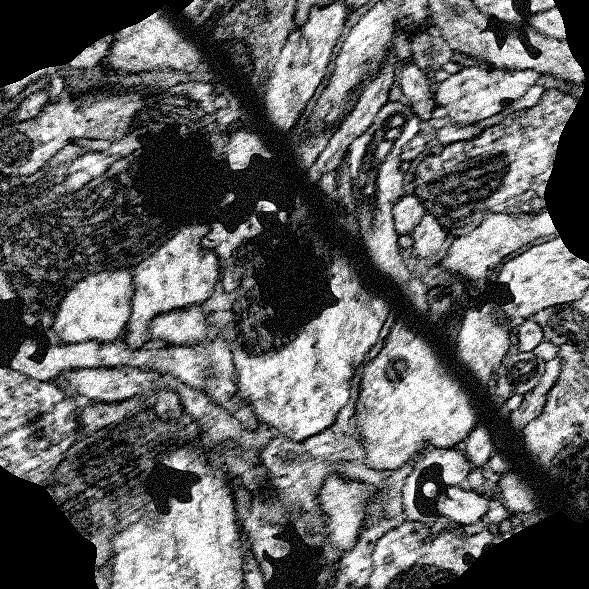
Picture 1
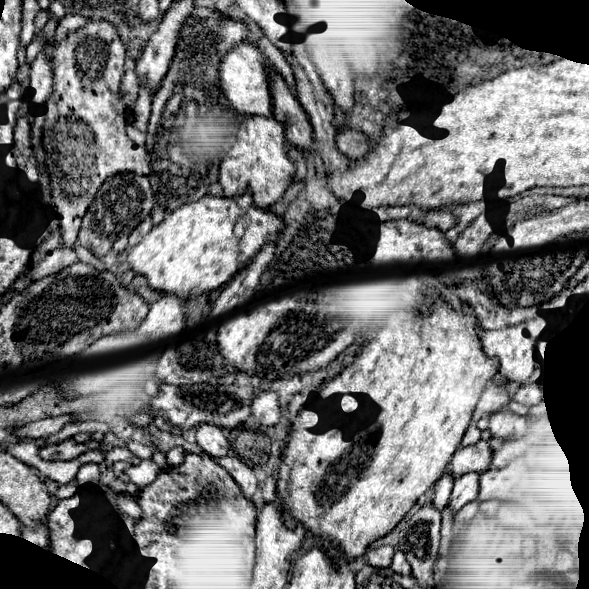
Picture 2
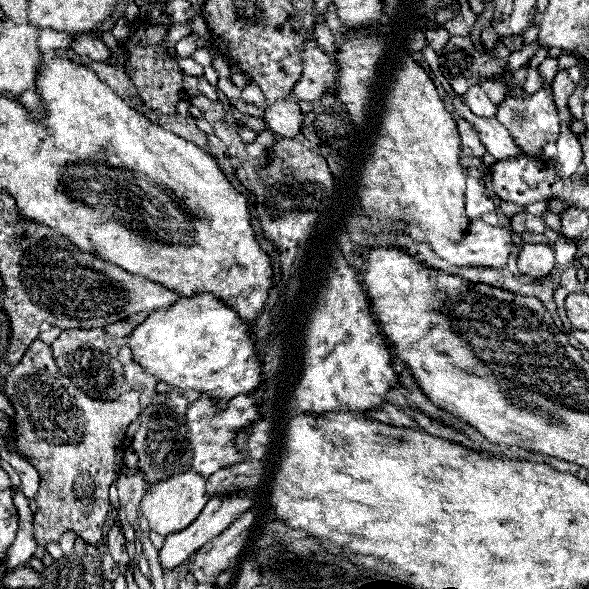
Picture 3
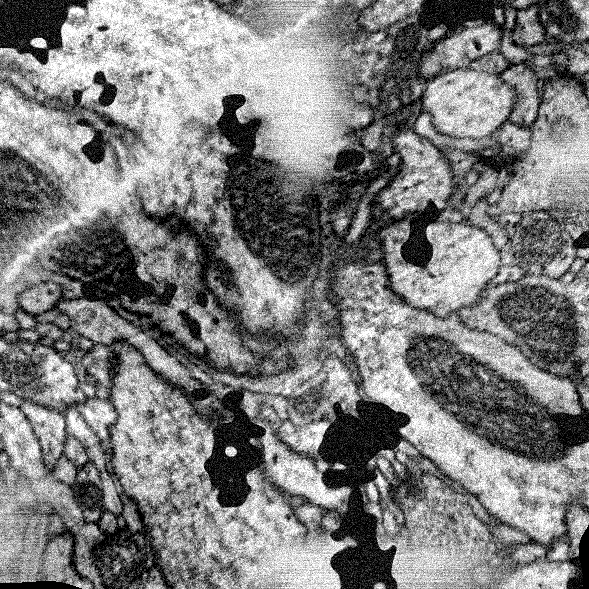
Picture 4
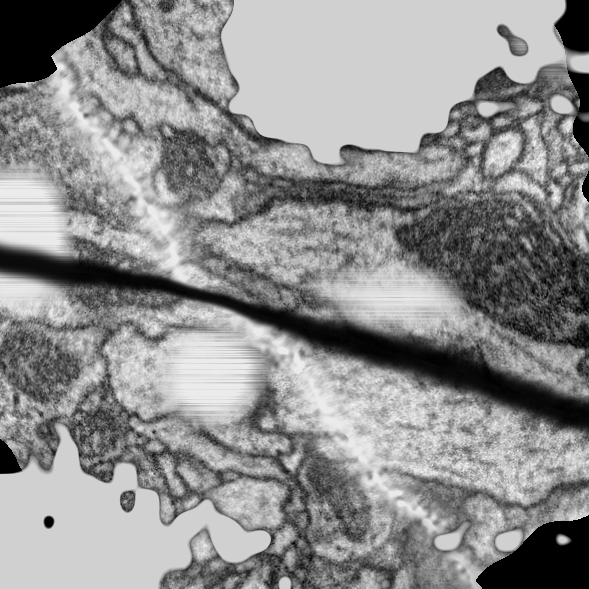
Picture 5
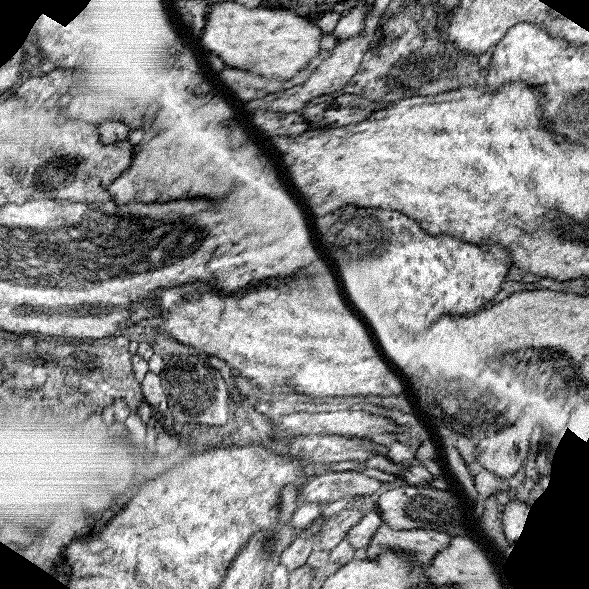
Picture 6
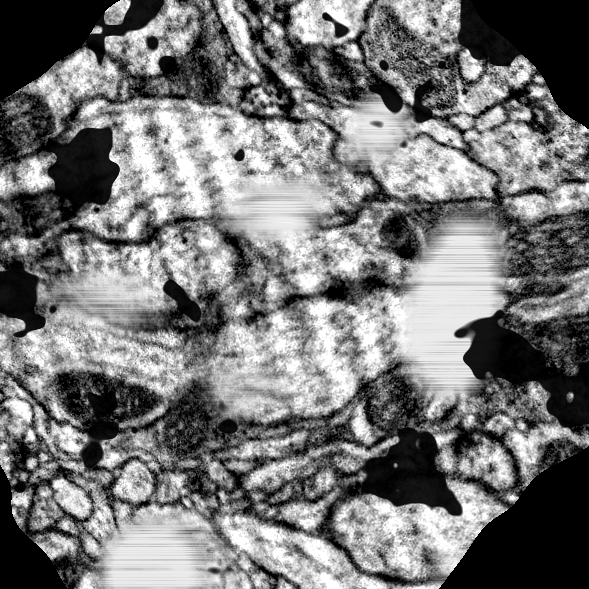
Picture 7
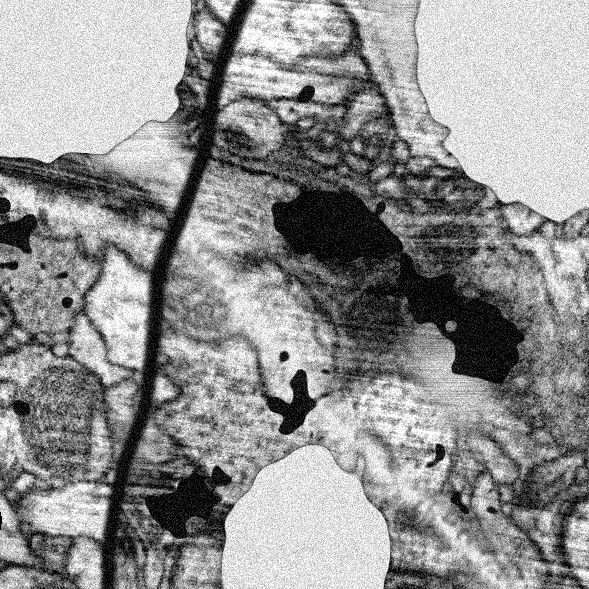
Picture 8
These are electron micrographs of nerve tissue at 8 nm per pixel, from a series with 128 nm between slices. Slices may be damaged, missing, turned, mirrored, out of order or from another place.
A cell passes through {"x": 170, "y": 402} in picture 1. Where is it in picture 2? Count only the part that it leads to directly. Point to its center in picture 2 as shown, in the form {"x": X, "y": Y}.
{"x": 352, "y": 143}

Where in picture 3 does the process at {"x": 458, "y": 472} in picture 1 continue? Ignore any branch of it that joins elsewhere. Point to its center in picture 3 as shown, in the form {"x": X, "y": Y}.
{"x": 486, "y": 247}

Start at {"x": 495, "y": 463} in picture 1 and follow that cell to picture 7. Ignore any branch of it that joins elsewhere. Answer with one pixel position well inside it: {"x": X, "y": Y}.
{"x": 169, "y": 486}

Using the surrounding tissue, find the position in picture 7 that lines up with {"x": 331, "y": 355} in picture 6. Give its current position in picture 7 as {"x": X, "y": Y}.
{"x": 266, "y": 383}

